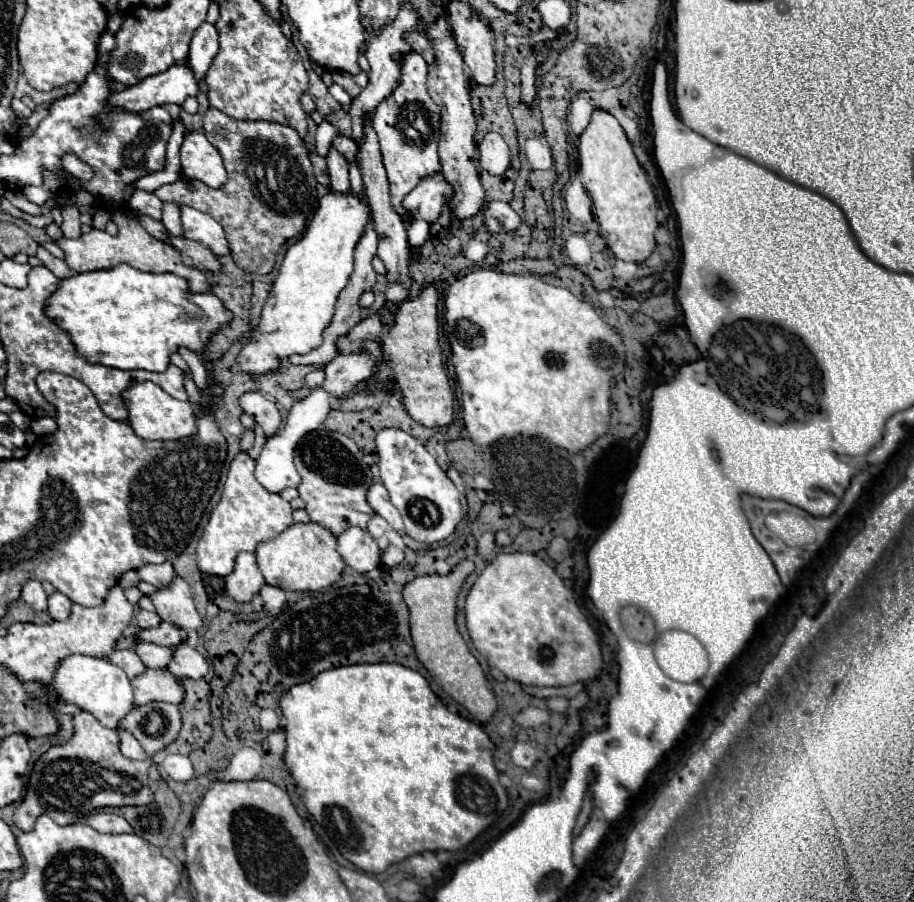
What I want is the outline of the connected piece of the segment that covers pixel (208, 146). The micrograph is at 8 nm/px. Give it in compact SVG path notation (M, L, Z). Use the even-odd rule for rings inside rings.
M185 134L181 146L181 164L185 178L197 178L209 188L221 188L227 182L221 154L203 134Z

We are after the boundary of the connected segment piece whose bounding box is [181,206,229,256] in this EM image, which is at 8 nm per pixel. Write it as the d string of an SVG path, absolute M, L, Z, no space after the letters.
M183 206L181 208L181 220L183 220L185 238L201 242L203 246L207 246L217 256L229 254L229 242L227 242L223 228L209 214L203 214L195 208Z

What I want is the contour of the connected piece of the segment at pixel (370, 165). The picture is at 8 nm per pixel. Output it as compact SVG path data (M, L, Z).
M365 118L365 132L363 132L363 144L359 148L359 170L363 174L363 184L367 190L367 198L369 198L369 208L371 208L371 216L375 218L375 230L379 234L379 252L377 256L383 260L385 268L387 268L387 280L389 286L385 290L385 304L389 304L391 308L381 306L377 310L379 320L383 326L393 326L393 316L399 310L399 306L407 300L409 288L411 288L411 280L409 280L409 258L411 258L411 250L407 246L407 234L405 234L405 226L401 216L393 210L391 206L391 198L389 198L389 182L387 182L387 174L385 174L385 166L381 162L381 152L379 152L379 142L375 138L375 130L371 128L369 118Z

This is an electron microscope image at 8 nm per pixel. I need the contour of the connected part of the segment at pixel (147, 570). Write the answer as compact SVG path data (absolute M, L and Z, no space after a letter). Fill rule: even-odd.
M163 562L163 564L145 564L137 570L137 574L141 580L145 580L157 588L165 588L171 582L171 578L175 576L175 570L173 570L171 562Z

